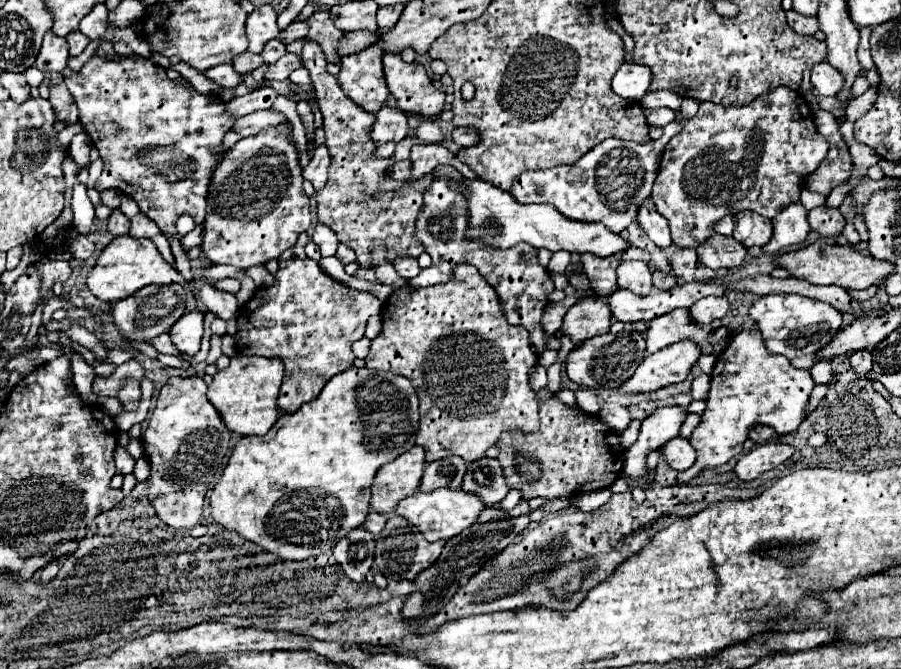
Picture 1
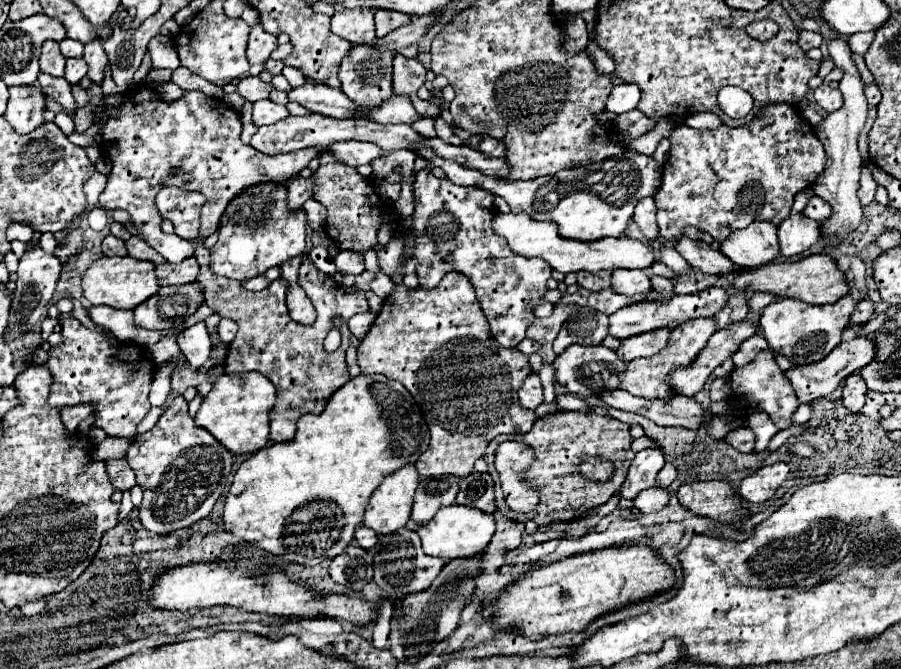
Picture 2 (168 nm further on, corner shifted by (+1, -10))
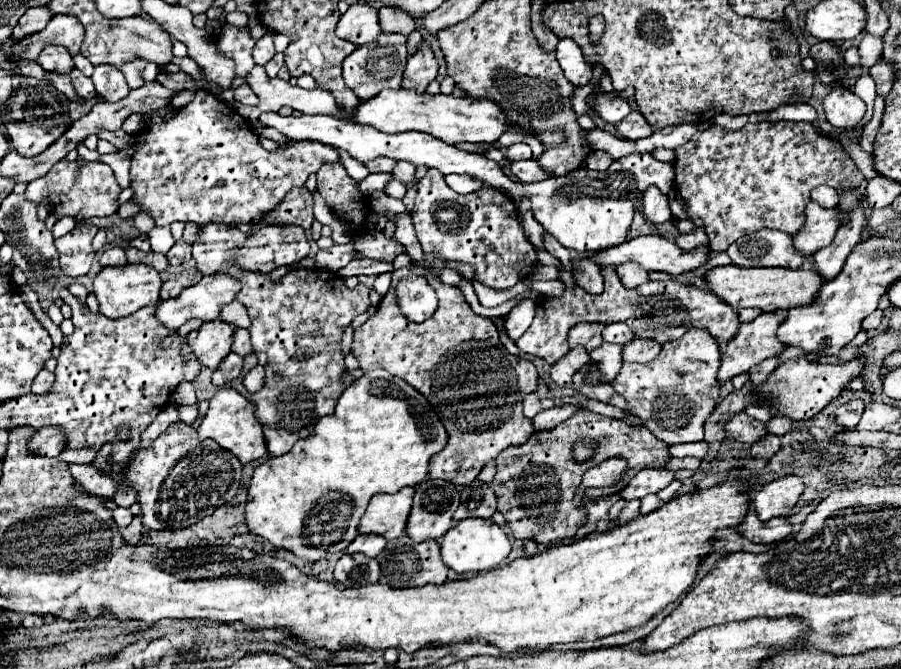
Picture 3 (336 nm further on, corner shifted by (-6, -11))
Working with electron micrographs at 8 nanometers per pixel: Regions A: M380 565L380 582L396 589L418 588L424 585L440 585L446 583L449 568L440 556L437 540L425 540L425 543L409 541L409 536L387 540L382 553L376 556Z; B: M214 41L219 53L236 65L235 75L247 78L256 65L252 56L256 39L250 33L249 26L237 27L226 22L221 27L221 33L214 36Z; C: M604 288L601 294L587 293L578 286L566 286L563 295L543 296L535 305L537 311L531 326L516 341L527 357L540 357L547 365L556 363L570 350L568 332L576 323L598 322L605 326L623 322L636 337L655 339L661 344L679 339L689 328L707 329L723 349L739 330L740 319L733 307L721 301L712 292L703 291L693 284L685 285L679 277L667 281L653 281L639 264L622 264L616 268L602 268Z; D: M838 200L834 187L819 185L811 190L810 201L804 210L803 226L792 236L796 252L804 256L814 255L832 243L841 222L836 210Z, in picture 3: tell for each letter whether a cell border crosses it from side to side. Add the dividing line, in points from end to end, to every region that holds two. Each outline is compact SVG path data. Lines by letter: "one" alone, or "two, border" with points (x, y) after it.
A: one
B: one
C: two, border (614, 268), (618, 279), (626, 288), (633, 288), (649, 281)
D: two, border (810, 200), (815, 200), (823, 208), (835, 208)

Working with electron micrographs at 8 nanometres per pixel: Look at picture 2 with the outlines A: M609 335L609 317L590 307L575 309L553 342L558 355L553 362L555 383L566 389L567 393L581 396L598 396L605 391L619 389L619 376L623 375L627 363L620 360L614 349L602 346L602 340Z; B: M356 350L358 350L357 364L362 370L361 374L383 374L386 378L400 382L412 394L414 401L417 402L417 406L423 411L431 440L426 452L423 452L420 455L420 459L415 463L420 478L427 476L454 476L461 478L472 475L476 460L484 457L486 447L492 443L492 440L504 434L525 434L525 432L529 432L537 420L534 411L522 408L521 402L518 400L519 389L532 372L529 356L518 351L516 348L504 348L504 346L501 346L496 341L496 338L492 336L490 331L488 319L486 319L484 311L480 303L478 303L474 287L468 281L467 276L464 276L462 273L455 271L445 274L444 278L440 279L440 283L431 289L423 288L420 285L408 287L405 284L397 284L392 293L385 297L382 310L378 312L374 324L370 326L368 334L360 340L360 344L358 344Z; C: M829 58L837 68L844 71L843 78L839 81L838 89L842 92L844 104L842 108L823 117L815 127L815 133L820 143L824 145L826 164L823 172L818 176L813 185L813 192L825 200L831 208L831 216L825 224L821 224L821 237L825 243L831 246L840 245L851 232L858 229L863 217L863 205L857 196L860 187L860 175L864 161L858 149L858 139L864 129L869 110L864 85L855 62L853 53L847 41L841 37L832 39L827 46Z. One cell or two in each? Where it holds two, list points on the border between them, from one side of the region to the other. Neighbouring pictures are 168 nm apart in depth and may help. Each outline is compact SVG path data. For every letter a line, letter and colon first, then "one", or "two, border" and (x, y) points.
A: two, border (600, 345), (579, 345), (576, 343), (566, 347), (558, 355)
B: one
C: one

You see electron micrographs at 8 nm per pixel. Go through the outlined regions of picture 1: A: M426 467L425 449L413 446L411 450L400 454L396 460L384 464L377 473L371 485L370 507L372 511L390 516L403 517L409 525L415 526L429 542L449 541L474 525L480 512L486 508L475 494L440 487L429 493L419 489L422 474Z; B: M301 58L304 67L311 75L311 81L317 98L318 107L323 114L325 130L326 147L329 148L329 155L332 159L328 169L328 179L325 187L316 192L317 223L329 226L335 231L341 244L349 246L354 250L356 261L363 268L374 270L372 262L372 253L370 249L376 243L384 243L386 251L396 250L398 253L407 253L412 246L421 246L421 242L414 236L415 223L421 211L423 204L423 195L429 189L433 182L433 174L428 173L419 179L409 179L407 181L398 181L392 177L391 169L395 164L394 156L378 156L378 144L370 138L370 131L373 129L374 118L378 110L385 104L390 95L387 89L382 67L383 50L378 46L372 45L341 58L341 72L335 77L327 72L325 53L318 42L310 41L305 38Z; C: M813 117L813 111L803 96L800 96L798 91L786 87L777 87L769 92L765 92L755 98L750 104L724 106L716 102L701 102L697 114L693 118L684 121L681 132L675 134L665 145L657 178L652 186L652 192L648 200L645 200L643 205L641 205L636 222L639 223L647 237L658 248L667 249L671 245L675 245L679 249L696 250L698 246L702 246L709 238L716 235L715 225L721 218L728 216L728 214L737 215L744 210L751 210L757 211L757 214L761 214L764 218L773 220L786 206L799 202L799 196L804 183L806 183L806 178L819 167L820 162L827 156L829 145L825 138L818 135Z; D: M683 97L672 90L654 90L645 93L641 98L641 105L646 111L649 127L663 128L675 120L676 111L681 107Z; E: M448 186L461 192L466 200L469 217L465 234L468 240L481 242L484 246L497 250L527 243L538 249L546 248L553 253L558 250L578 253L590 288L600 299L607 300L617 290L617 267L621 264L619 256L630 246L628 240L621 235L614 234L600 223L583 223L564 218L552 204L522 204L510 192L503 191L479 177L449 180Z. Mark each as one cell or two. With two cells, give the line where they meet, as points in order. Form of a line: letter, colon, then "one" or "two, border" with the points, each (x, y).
A: two, border (418, 490), (407, 497), (403, 497), (394, 506), (392, 513)
B: two, border (336, 77), (338, 86), (348, 97), (360, 107), (375, 115)
C: two, border (650, 197), (655, 208), (668, 222), (670, 238), (673, 244)
D: two, border (646, 111), (649, 108), (660, 106), (666, 106), (675, 111)
E: two, border (580, 255), (583, 252), (590, 252), (600, 257), (612, 254), (618, 256)

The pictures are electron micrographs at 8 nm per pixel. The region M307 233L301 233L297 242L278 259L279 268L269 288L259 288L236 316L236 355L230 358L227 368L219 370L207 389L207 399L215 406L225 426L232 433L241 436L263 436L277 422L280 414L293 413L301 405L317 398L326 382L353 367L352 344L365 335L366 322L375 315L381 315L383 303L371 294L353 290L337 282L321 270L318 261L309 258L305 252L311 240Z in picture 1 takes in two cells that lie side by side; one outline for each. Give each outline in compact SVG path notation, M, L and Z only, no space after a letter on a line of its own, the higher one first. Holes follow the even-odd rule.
M301 233L297 242L278 259L279 268L274 274L274 282L269 288L259 288L236 316L237 332L235 337L236 352L241 355L281 358L284 363L284 377L279 391L278 405L281 413L293 413L301 405L317 398L326 382L353 367L352 344L365 335L366 322L375 315L381 315L383 303L371 294L353 290L346 284L337 282L321 270L318 261L309 258L305 252L311 240L307 233Z
M236 355L230 358L227 368L219 370L207 389L207 399L215 406L225 426L241 436L263 436L277 422L281 413L279 391L284 377L281 358Z

